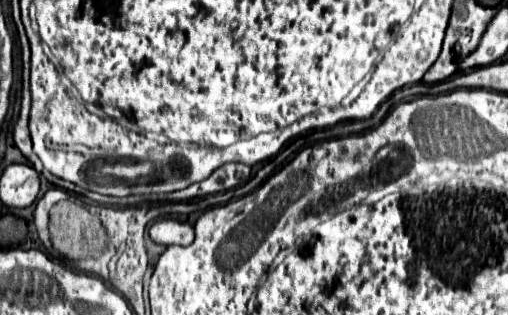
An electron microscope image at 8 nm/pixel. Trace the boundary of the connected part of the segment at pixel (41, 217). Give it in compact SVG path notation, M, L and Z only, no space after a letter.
M50 189L48 193L44 193L44 197L41 197L36 202L33 218L33 224L38 233L38 237L40 237L41 242L44 243L47 253L54 258L57 258L59 254L53 248L49 237L49 213L50 209L52 209L60 199L68 199L68 193L62 191L62 189Z

